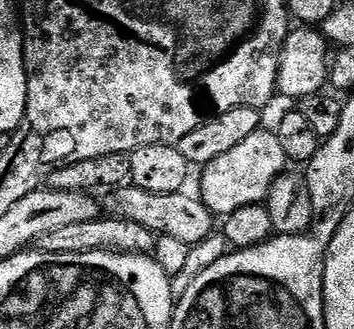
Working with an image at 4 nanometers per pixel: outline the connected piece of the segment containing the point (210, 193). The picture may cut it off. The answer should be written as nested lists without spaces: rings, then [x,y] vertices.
[[[260,130],[252,134],[246,141],[239,142],[233,150],[220,154],[220,158],[208,162],[201,169],[200,198],[204,206],[208,206],[208,210],[214,213],[215,217],[225,218],[246,206],[262,204],[269,196],[279,176],[287,171],[288,161],[284,150],[280,147],[277,131],[266,131]]]

